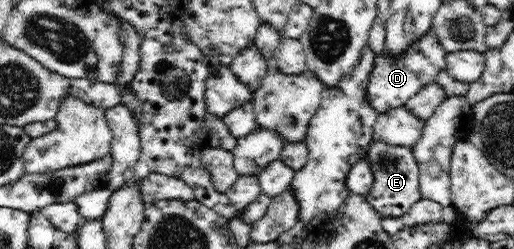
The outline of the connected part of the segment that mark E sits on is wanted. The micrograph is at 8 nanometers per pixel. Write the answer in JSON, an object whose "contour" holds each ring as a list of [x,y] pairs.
{"contour":[[[373,138],[365,148],[369,169],[373,173],[372,188],[365,194],[365,200],[382,216],[399,217],[409,211],[422,197],[419,189],[419,169],[412,153],[412,147],[387,144],[385,140]]]}

